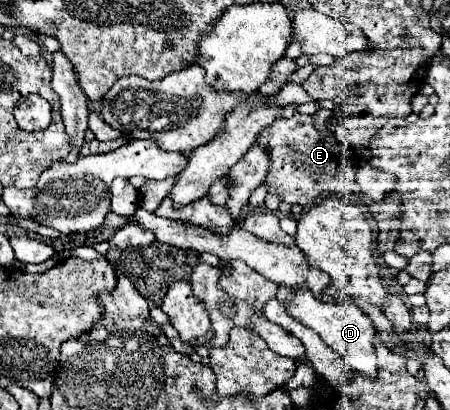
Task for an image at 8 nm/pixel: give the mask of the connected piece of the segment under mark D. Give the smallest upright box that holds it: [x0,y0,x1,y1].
[286,288,376,378]

